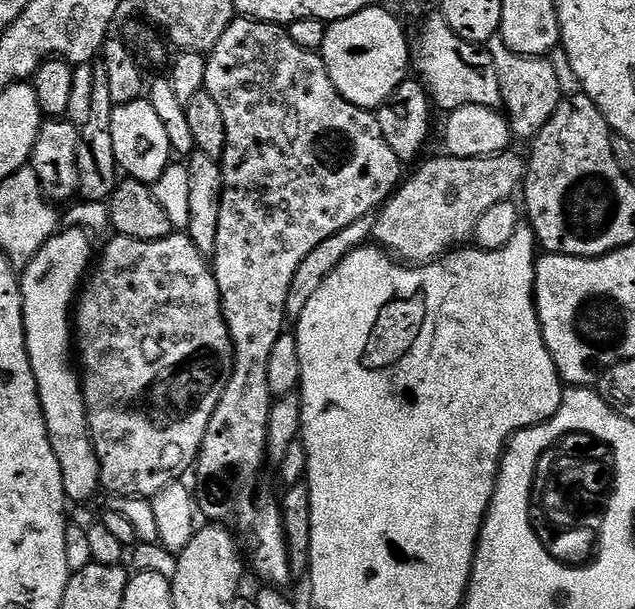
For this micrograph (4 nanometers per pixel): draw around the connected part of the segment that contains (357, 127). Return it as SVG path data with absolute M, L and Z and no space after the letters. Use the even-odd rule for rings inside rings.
M236 18L220 34L220 42L206 56L206 73L204 74L206 87L204 91L212 94L212 98L220 106L220 114L224 114L224 130L226 131L226 148L222 152L220 161L222 166L222 205L220 206L220 230L216 230L216 250L212 257L212 267L216 286L220 290L222 299L222 313L226 319L226 325L230 331L230 337L234 343L234 372L228 378L228 386L224 386L224 394L220 394L220 402L216 406L216 414L212 414L212 422L208 422L208 430L204 434L202 449L198 451L196 472L198 468L198 480L206 491L210 500L201 501L200 512L207 517L207 521L227 526L240 537L245 551L248 553L248 564L254 567L256 575L262 579L263 585L285 589L286 583L292 580L290 563L288 562L288 546L284 538L284 526L282 525L282 509L279 501L274 500L268 493L262 492L258 496L258 482L260 480L260 468L266 464L266 442L268 436L268 418L270 417L270 405L272 397L268 390L268 357L272 354L272 346L276 346L276 338L284 334L284 326L287 327L286 303L288 302L288 290L292 286L292 278L296 278L296 269L320 242L332 238L344 226L352 226L360 218L377 213L382 205L394 195L395 189L403 179L403 161L392 154L392 146L384 142L384 134L380 134L380 122L373 111L365 108L352 106L332 86L332 78L328 78L328 70L324 66L321 55L308 50L300 50L296 42L292 42L289 31L281 24L269 24L263 20L251 20L249 18Z

